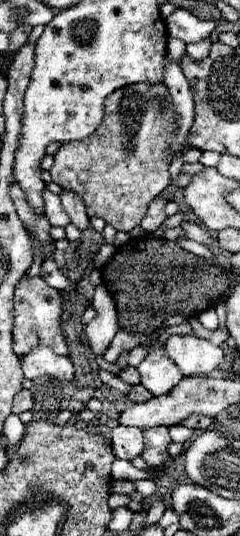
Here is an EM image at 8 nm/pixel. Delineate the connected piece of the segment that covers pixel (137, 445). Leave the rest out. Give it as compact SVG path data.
M117 425L111 431L111 445L113 451L119 459L135 459L143 453L145 449L145 437L143 437L143 429L139 427L125 427L125 425Z

